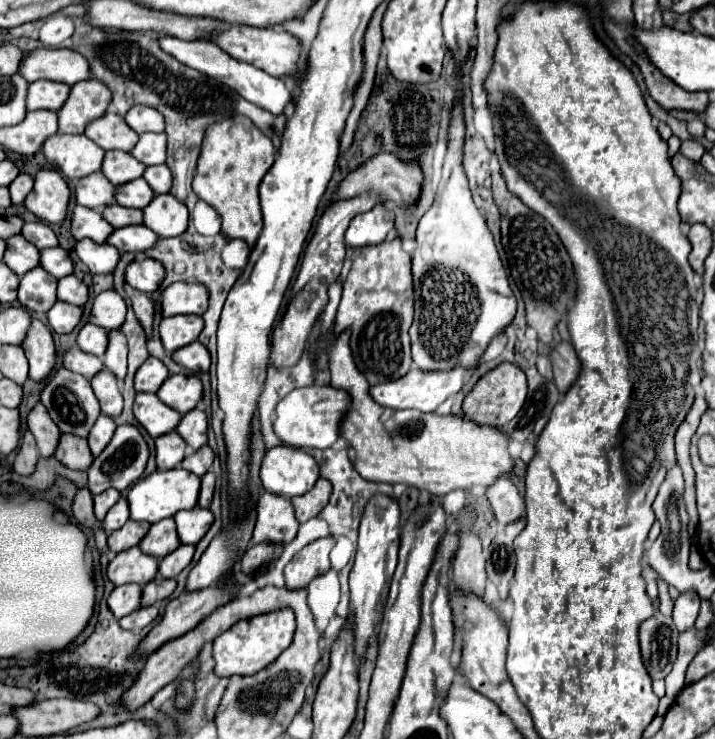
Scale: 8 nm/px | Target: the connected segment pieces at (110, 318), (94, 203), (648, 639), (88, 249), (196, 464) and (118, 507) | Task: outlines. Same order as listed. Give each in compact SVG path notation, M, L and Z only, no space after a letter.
M107 290L107 292L101 292L99 296L95 296L93 308L89 314L89 322L95 326L101 326L105 330L121 328L121 324L125 320L125 312L127 312L127 306L125 306L123 298L115 290Z
M93 172L75 182L75 202L85 208L103 208L105 204L113 202L113 192L115 186L109 184L101 172Z
M655 610L655 614L639 626L639 644L641 644L643 664L653 680L665 678L671 672L673 662L677 658L677 636L679 636L679 632L677 632L673 620L669 616L663 616L659 610Z
M89 238L77 240L75 252L79 260L91 270L91 274L105 274L113 272L113 268L119 262L119 250L109 244L97 244Z
M203 446L203 448L199 448L197 452L193 452L193 454L187 454L187 456L183 458L181 466L183 466L185 470L193 472L195 476L203 476L203 474L205 474L205 472L211 468L211 464L213 464L213 458L215 458L213 450L211 450L209 446Z
M121 496L119 502L107 512L105 520L101 522L101 528L109 534L109 532L121 528L127 520L129 520L129 508L127 508L127 504L125 504L125 496Z

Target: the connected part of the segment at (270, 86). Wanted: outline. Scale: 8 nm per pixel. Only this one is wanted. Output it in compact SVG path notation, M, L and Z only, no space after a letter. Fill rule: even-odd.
M163 36L159 40L159 44L161 44L161 48L165 48L165 52L169 52L177 60L181 60L185 66L195 68L201 74L207 74L207 76L215 78L217 82L233 88L243 98L247 98L249 102L253 102L253 104L269 110L271 114L283 114L291 106L291 94L285 88L285 84L283 84L281 78L275 78L275 76L271 76L271 74L267 74L267 72L263 72L259 68L253 68L253 64L237 62L235 58L231 58L227 52L223 52L221 48L217 48L209 40L193 40L193 42L187 42L187 40L177 40L173 36Z

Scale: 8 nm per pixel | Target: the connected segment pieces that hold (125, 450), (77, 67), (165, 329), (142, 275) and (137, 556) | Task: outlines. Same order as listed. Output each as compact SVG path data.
M117 426L111 442L105 446L105 450L93 460L93 464L87 470L87 474L89 474L87 488L91 490L91 494L99 494L107 488L127 490L131 484L135 484L141 478L147 458L149 458L149 448L145 444L141 432L135 426Z
M37 48L23 56L19 74L27 82L35 80L55 80L73 86L79 80L87 80L89 64L85 58L73 50L51 50L51 48Z
M185 314L185 316L171 316L163 318L159 324L159 336L167 354L173 354L177 348L187 346L189 342L197 340L201 332L201 316Z
M143 258L143 260L133 260L125 268L125 280L139 292L151 294L155 292L165 278L165 268L159 260L153 258Z
M133 546L125 552L119 552L107 566L107 578L115 584L147 584L149 580L153 580L155 572L157 572L157 558L147 556L139 550L139 546Z

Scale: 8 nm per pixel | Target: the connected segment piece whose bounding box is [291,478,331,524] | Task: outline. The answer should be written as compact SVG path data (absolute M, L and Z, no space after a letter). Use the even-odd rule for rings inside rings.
M319 478L319 480L315 482L315 486L313 486L307 494L295 496L295 498L291 500L291 504L293 504L293 508L295 508L295 518L297 518L297 522L303 524L303 522L315 518L315 516L327 506L329 494L331 494L331 484L329 484L327 480L323 480L323 478Z

